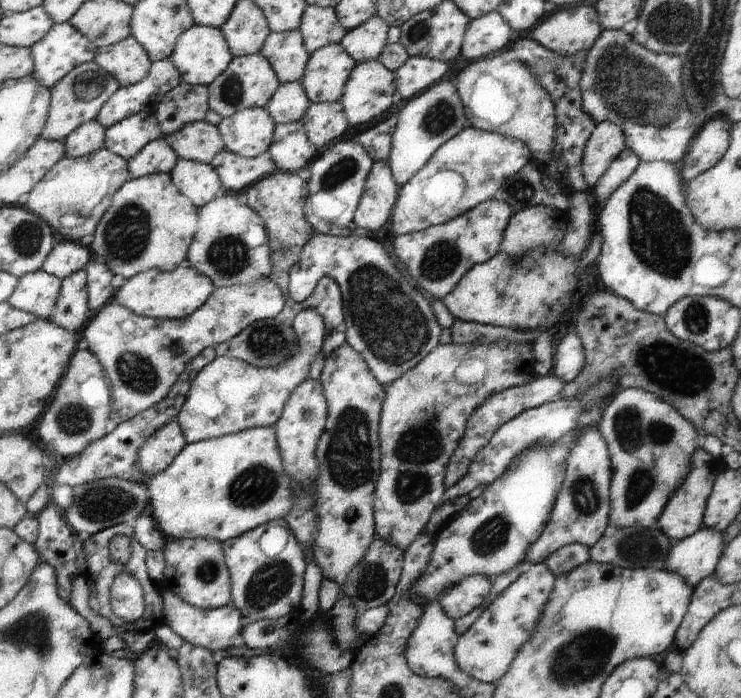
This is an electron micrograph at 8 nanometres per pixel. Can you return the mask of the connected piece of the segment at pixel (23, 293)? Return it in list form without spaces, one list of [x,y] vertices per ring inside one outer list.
[[[44,269],[25,274],[18,281],[18,286],[8,298],[10,306],[33,314],[38,319],[48,319],[56,304],[61,278]]]

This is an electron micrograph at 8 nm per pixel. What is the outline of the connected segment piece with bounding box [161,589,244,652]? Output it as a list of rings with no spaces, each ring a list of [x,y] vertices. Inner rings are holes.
[[[170,589],[161,591],[161,595],[164,605],[162,623],[168,625],[185,642],[205,647],[210,652],[234,647],[241,643],[241,630],[244,627],[242,624],[243,616],[236,607],[226,605],[217,609],[202,610],[184,602],[184,599],[176,596]]]

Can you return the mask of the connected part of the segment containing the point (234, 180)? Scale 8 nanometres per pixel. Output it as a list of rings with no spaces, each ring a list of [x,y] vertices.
[[[231,150],[220,151],[211,162],[222,181],[224,192],[239,194],[260,179],[278,172],[269,153],[244,158]]]

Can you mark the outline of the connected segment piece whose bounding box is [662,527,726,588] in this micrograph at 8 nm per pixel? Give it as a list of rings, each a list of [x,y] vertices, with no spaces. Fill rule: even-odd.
[[[704,527],[697,530],[692,536],[674,543],[669,548],[668,554],[663,562],[664,569],[662,570],[676,573],[680,578],[684,579],[684,582],[695,588],[701,580],[714,574],[719,556],[725,544],[722,533]]]

